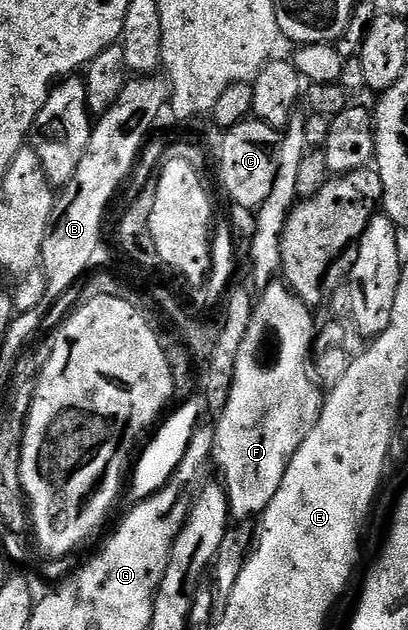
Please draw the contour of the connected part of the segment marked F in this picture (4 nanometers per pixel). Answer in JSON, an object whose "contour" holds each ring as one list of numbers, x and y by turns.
{"contour":[[274,280,265,287,266,290,262,294,262,299,259,297,254,303,254,314,250,318,248,324,248,332,244,336,244,344,240,344,240,352,237,356,237,363,234,365,234,382,231,384,228,393,225,395,226,407,222,410,222,419,216,422,213,461,218,461,219,466,223,472,226,473,226,480,224,479,226,489,230,497,230,510,235,519,244,518,240,520,250,520,253,516,261,515,262,511,266,509,267,504,276,496,276,492,282,486,282,481,286,475,286,469,290,466,290,461,293,460,294,454,302,446,302,441,309,436,311,430,317,424,320,417,320,394,318,398,318,386,314,375,313,355,316,346,316,339,318,336,318,323,316,324,313,314,305,301,285,281]]}

